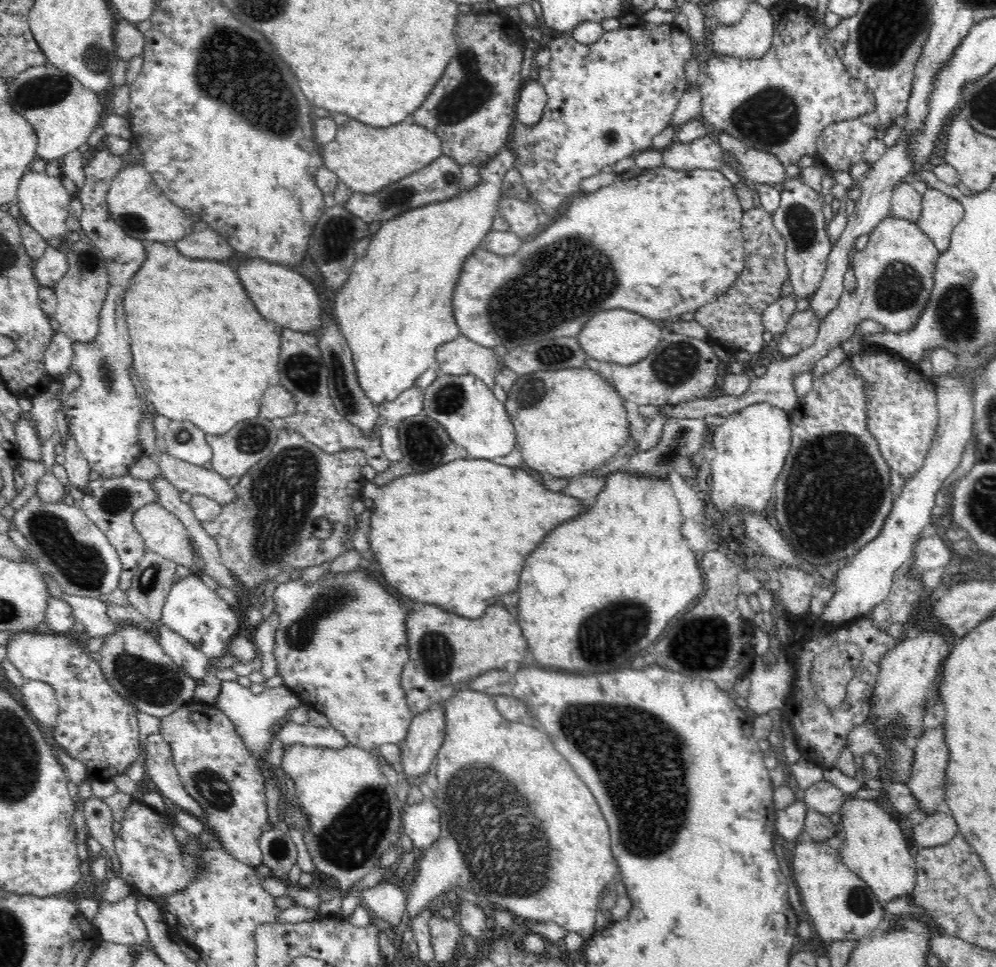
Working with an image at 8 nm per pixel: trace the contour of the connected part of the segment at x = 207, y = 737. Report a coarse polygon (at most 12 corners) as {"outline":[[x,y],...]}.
{"outline":[[195,700],[160,719],[214,846],[250,867],[270,826],[234,723]]}

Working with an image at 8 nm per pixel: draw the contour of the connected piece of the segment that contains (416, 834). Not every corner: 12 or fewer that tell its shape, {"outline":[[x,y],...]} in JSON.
{"outline":[[427,799],[407,805],[405,834],[421,851],[443,833],[441,812]]}

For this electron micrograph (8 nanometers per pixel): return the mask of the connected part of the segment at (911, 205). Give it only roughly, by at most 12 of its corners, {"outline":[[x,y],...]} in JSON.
{"outline":[[909,180],[892,188],[891,212],[916,223],[922,216],[922,196]]}

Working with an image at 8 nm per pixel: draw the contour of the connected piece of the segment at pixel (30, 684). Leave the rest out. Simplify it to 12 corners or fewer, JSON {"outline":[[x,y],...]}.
{"outline":[[42,681],[20,689],[28,714],[54,727],[58,705],[54,689]]}

